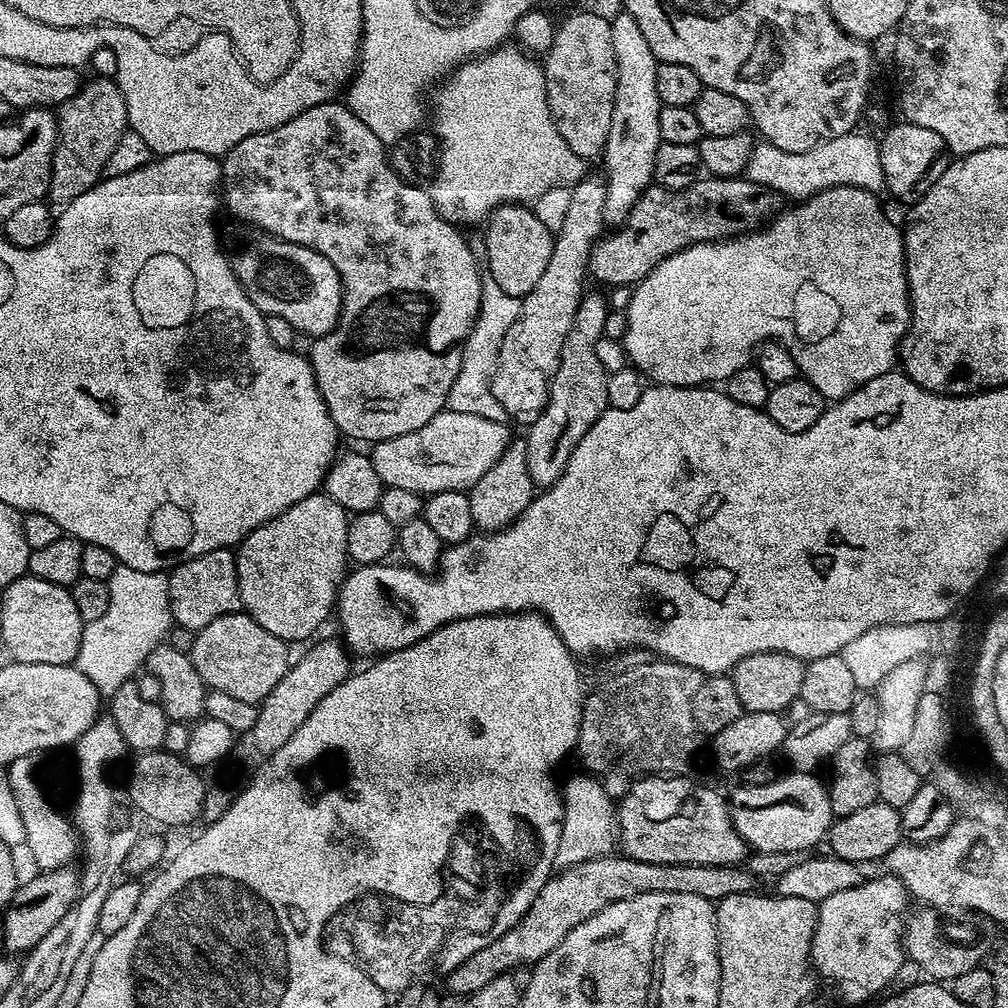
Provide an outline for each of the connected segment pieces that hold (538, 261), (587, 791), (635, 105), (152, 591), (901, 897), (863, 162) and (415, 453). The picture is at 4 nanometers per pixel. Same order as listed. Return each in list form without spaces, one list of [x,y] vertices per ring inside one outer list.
[[[503,204],[501,208],[494,209],[486,221],[488,233],[484,236],[484,252],[488,255],[487,275],[506,294],[519,298],[534,290],[538,278],[542,278],[546,262],[550,262],[554,239],[553,229],[548,229],[530,209],[523,204]]]
[[[591,774],[572,776],[563,781],[564,817],[562,838],[558,842],[555,867],[569,868],[590,858],[609,855],[614,848],[614,833],[617,831],[613,797],[606,794],[600,781]]]
[[[623,10],[611,17],[614,34],[614,58],[618,66],[618,86],[614,94],[614,118],[610,118],[610,134],[602,153],[606,177],[606,206],[604,219],[609,225],[619,226],[630,214],[634,202],[654,180],[654,154],[658,154],[660,131],[658,114],[661,102],[658,98],[658,61],[646,34],[642,34],[638,22]]]
[[[117,566],[107,582],[110,607],[98,622],[84,625],[74,664],[82,674],[86,674],[86,678],[90,678],[90,682],[94,682],[101,697],[111,698],[118,686],[133,679],[137,675],[135,672],[145,667],[148,655],[165,643],[174,621],[168,597],[168,578],[164,572]]]
[[[883,875],[819,901],[812,939],[811,967],[817,973],[820,971],[829,981],[835,976],[856,980],[875,994],[880,994],[906,964],[904,921],[910,908],[904,883],[897,876]]]
[[[860,131],[830,138],[805,152],[787,152],[767,142],[757,143],[750,154],[747,179],[779,192],[783,197],[793,196],[796,202],[838,186],[854,186],[879,193],[884,188],[880,140]]]
[[[449,410],[434,414],[426,426],[418,426],[418,430],[410,430],[410,434],[402,434],[398,438],[378,440],[371,445],[370,459],[374,470],[378,470],[378,478],[389,488],[400,487],[401,490],[414,490],[421,494],[431,494],[442,490],[458,490],[468,492],[502,458],[508,449],[510,435],[505,421],[490,421],[475,414],[454,413]]]

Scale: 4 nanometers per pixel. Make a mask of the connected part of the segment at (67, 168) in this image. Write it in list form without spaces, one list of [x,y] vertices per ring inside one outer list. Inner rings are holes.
[[[111,77],[85,81],[78,94],[56,110],[56,145],[52,155],[47,199],[53,205],[68,204],[78,194],[86,194],[104,176],[104,167],[118,140],[129,129],[128,111],[120,88]],[[56,203],[56,204],[55,204]]]

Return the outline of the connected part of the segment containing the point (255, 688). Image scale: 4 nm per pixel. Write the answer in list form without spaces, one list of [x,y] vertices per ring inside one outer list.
[[[243,611],[234,614],[226,614],[222,618],[214,618],[210,626],[195,633],[195,640],[191,652],[192,665],[194,670],[204,679],[205,685],[211,690],[221,691],[230,694],[233,698],[240,698],[243,702],[259,705],[282,682],[282,678],[290,667],[290,656],[288,660],[289,645],[282,638],[270,634],[270,630],[262,630],[254,618],[250,618]]]

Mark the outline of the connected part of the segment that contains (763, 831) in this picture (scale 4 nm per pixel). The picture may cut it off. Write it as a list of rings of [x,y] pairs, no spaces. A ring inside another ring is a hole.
[[[792,770],[789,773],[767,784],[745,783],[744,788],[730,796],[732,821],[740,836],[757,853],[782,850],[807,853],[812,850],[808,848],[827,837],[832,826],[834,817],[825,781],[810,772]]]

